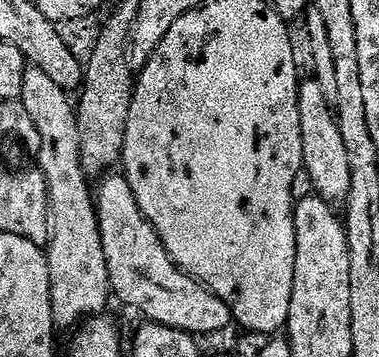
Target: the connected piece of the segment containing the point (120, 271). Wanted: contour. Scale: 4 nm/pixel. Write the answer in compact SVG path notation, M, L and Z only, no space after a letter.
M108 173L102 176L100 187L97 187L97 210L99 212L99 228L101 241L105 249L105 265L109 269L109 281L116 300L120 299L127 307L140 311L152 324L160 327L172 327L178 331L185 331L189 335L215 335L227 326L232 326L231 306L221 297L217 297L205 284L181 270L173 261L163 244L157 229L141 211L133 189L129 185L126 174Z

